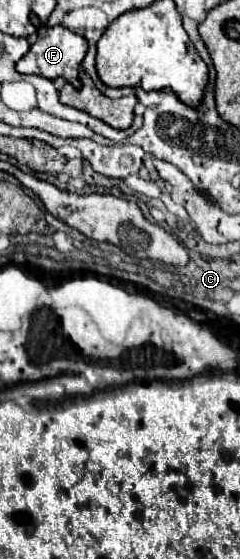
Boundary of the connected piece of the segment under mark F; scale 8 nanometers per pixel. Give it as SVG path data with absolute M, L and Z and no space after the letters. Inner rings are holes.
M41 26L37 30L35 44L17 62L17 72L21 72L21 74L39 74L39 76L45 76L49 80L55 80L55 78L61 76L69 84L77 84L79 82L79 66L85 58L85 52L87 52L87 40L83 36L67 30L65 26Z

